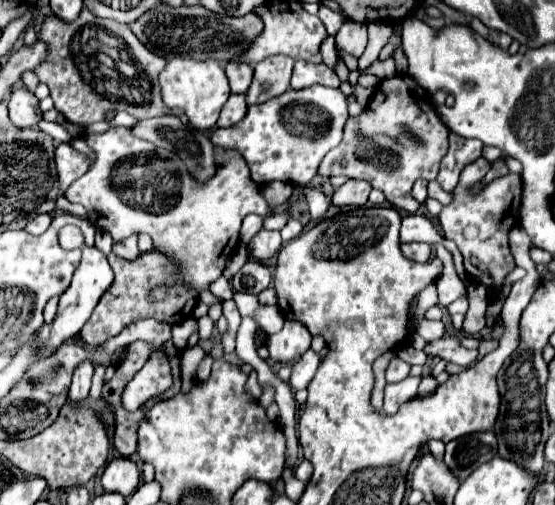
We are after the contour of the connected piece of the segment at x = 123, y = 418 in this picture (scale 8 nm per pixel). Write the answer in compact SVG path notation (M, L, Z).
M153 398L149 400L145 406L141 406L139 410L135 412L127 412L123 406L121 406L121 400L105 400L111 410L113 410L113 418L115 418L115 436L113 436L113 444L115 448L119 450L119 454L123 456L131 456L135 454L135 446L137 446L137 424L141 422L141 418L145 416L147 408L151 408L157 400L163 400L163 398Z

